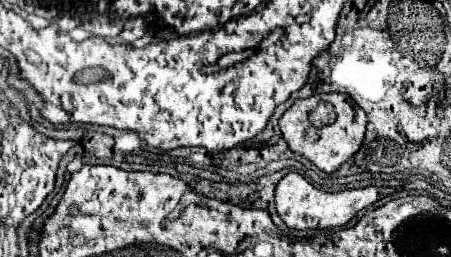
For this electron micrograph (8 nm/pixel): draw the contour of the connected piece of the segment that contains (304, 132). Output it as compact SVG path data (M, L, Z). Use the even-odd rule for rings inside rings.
M330 93L330 95L312 95L308 99L298 99L282 117L280 117L280 131L282 137L286 139L290 151L294 151L296 155L306 157L308 161L312 161L318 169L322 169L324 173L334 173L342 163L350 161L356 151L362 147L364 141L364 133L366 133L366 113L362 111L362 107L358 107L350 95L346 93ZM318 101L330 101L336 107L338 119L328 125L328 127L314 127L308 121L308 113L318 105Z

